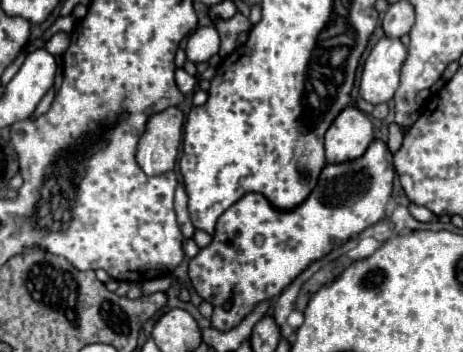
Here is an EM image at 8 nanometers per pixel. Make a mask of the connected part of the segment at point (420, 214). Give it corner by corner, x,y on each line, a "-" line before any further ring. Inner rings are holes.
410,203
408,209
410,209
410,213
412,213
412,217
414,217
416,221
436,221
436,219
438,219
432,211
428,211
426,207
420,207
420,205

